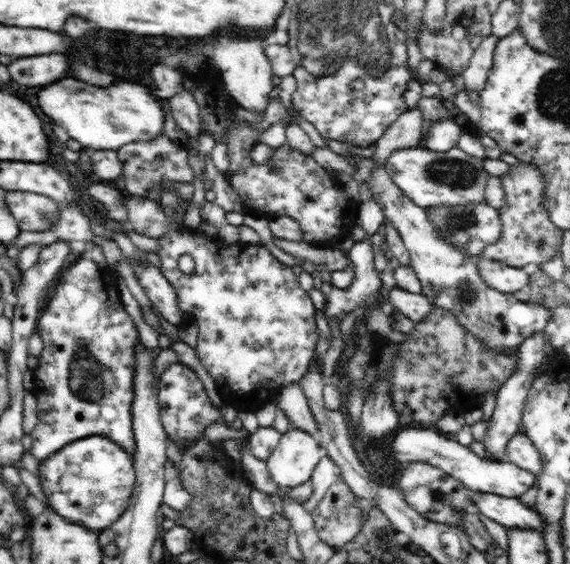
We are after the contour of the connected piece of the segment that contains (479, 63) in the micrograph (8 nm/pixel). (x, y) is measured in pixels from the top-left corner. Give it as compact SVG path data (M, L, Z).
M494 35L483 36L481 43L474 51L473 57L469 59L467 69L462 73L468 91L480 92L485 87L496 45L497 39Z

